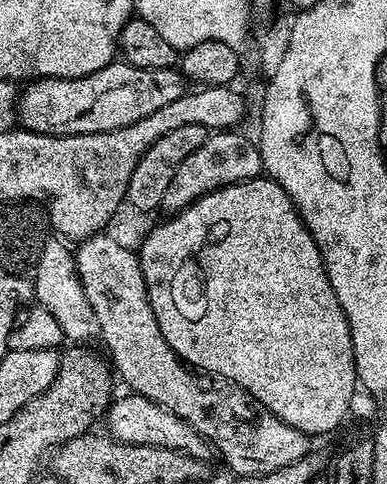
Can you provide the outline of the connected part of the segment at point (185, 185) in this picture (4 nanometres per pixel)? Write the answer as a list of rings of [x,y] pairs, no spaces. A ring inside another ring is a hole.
[[[236,129],[211,132],[202,141],[202,145],[178,166],[162,196],[160,207],[168,210],[168,213],[175,213],[188,207],[195,199],[209,195],[211,191],[257,178],[262,171],[260,148],[253,140],[251,143],[246,136],[239,135],[240,133]]]

